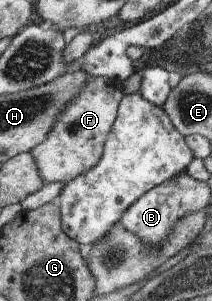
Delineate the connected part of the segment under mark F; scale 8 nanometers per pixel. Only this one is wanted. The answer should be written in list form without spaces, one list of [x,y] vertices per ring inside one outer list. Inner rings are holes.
[[[89,76],[86,79],[78,96],[74,96],[58,114],[46,139],[29,151],[45,184],[68,183],[98,163],[124,97],[123,87],[121,80],[113,78]]]

